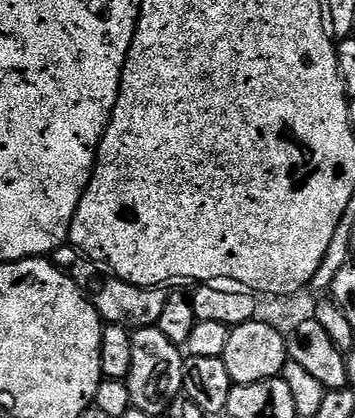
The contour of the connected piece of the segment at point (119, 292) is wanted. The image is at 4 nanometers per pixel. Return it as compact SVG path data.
M71 244L59 246L50 256L50 261L59 270L68 274L70 280L74 280L74 284L78 284L78 288L88 298L88 302L94 304L101 322L129 328L156 326L159 323L162 312L166 308L166 300L170 297L167 289L130 284L114 276L109 270L105 270L99 262L90 261L82 251Z

